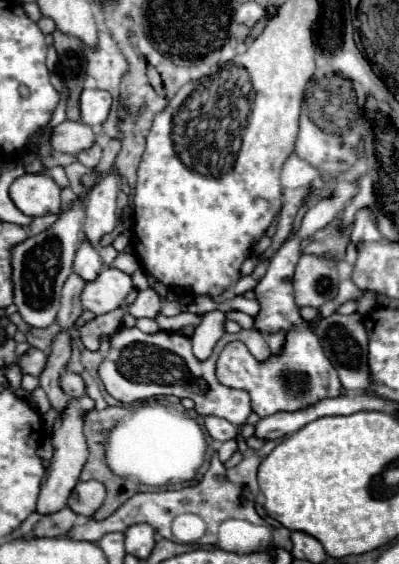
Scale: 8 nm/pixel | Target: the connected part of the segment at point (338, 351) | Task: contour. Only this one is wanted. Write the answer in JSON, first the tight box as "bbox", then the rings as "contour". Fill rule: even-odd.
{"bbox":[317,313,371,391],"contour":[[[333,313],[325,319],[321,319],[317,323],[317,335],[321,341],[321,347],[325,349],[325,355],[329,357],[329,361],[333,363],[333,367],[339,373],[341,385],[347,391],[365,391],[371,385],[371,375],[369,375],[369,367],[367,367],[367,333],[361,321],[359,313],[351,313],[351,315],[341,315],[341,313]]]}

